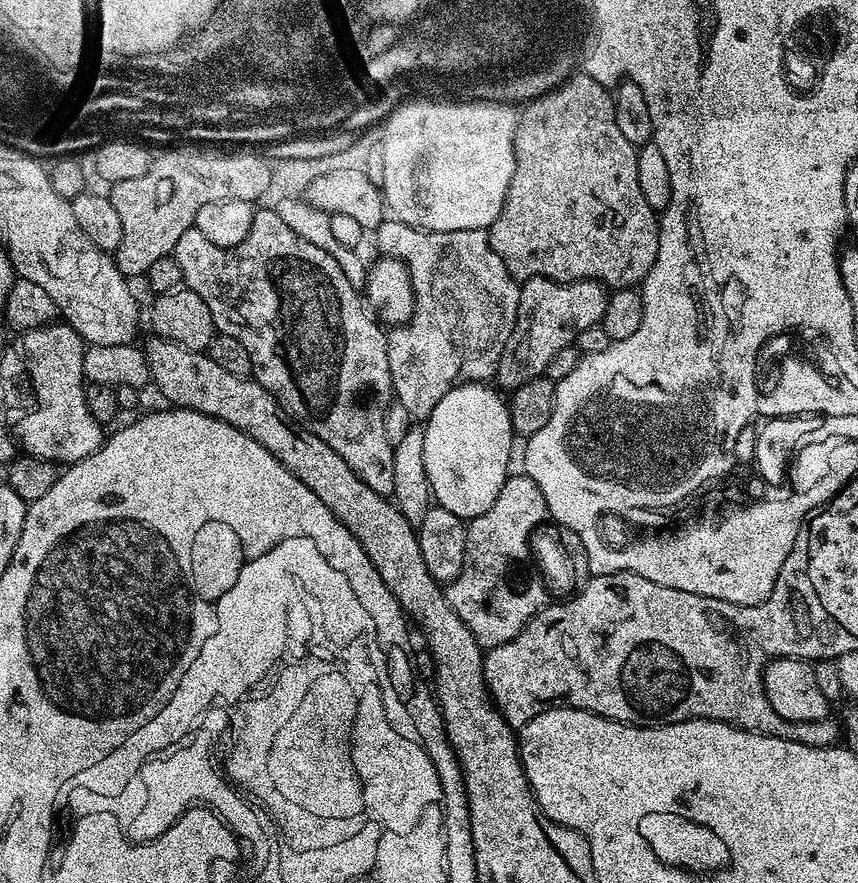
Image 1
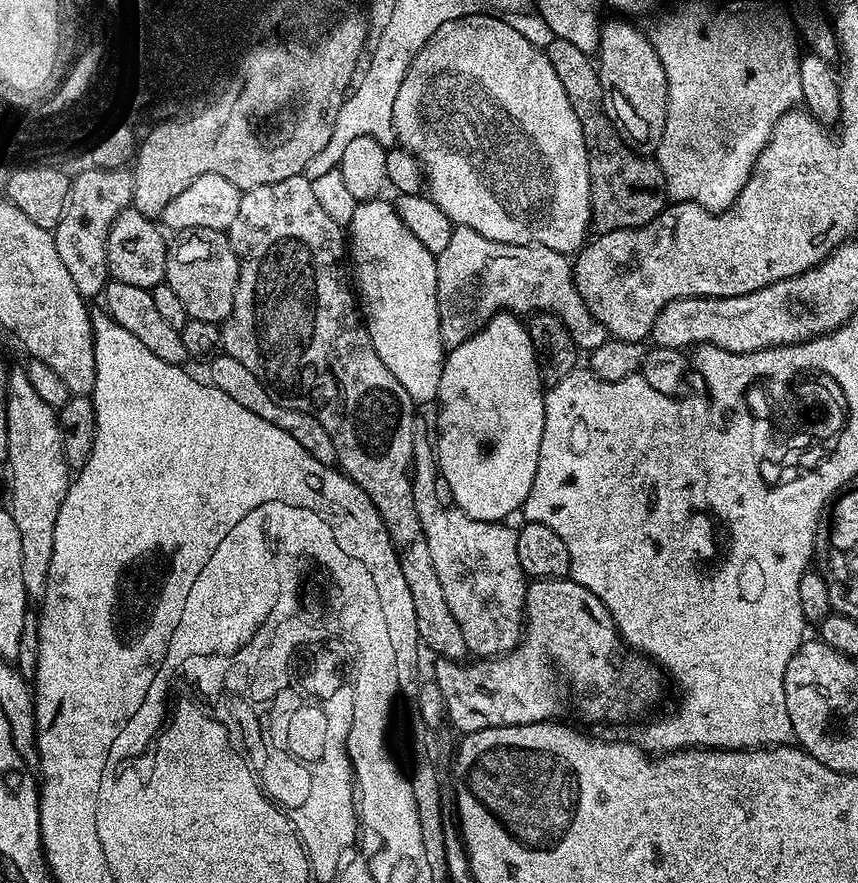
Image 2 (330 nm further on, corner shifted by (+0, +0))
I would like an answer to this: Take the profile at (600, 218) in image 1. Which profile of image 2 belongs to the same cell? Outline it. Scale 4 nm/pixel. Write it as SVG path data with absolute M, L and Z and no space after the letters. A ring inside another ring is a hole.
M553 38L547 46L548 61L554 66L554 74L558 74L558 82L562 82L562 90L566 90L566 98L570 98L570 106L574 106L574 114L578 114L578 122L582 122L582 134L588 140L588 165L590 166L590 190L592 191L592 224L597 233L613 232L623 228L637 228L655 218L666 207L664 191L664 175L655 159L634 151L618 134L612 125L608 112L604 109L604 95L600 80L594 80L598 71L593 57L582 58L582 50L574 50L570 42Z

